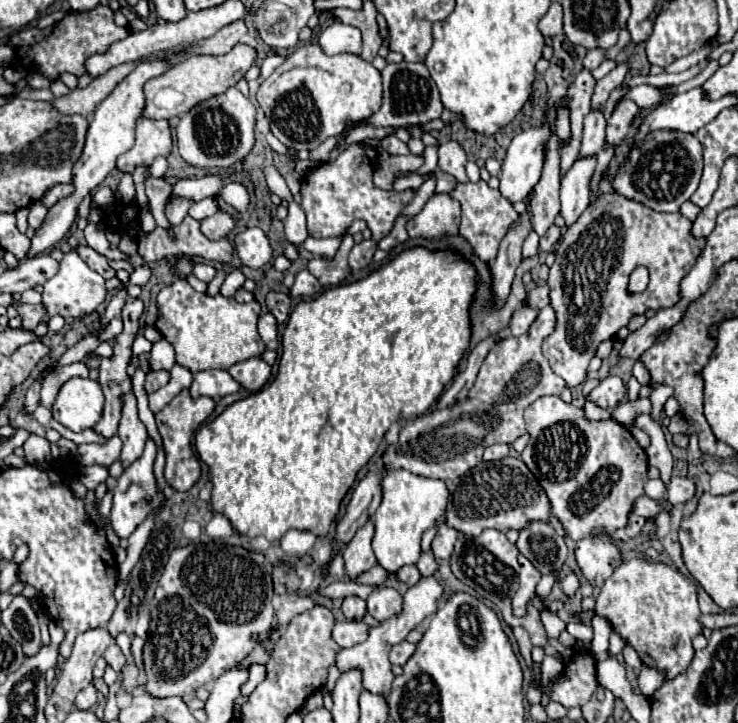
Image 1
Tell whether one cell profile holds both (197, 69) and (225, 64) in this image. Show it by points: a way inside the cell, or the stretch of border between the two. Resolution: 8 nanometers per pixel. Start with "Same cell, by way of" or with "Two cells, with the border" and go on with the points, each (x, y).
Same cell, by way of (211, 67)

